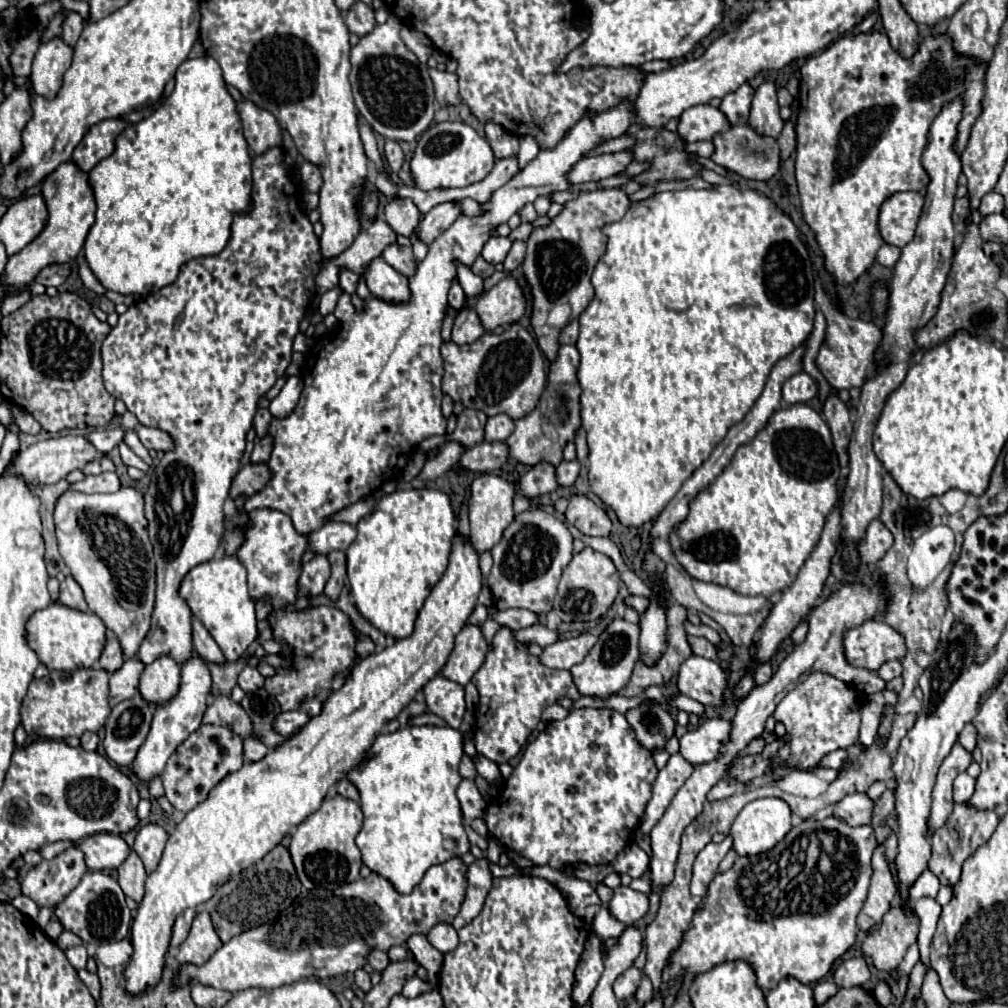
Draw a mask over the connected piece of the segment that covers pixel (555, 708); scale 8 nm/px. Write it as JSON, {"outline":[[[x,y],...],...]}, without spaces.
{"outline":[[[555,703],[543,710],[541,719],[544,722],[563,720],[568,714],[569,710]]]}

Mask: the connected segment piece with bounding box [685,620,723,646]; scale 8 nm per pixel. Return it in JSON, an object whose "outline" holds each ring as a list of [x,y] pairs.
{"outline":[[[686,620],[685,630],[688,635],[705,637],[715,646],[721,646],[723,643],[719,634],[709,626],[703,624],[694,625],[688,620]]]}

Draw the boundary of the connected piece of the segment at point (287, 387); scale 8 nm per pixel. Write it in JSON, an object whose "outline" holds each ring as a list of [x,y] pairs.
{"outline":[[[290,376],[284,384],[284,388],[280,390],[280,394],[270,402],[268,410],[274,418],[284,418],[288,416],[296,404],[298,404],[298,398],[300,398],[300,392],[302,392],[302,378],[300,376]]]}

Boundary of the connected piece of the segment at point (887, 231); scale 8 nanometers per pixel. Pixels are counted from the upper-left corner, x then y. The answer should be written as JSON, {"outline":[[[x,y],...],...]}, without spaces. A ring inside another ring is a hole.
{"outline":[[[896,192],[886,198],[878,214],[878,230],[882,240],[904,248],[914,238],[922,206],[924,196],[920,192]]]}

